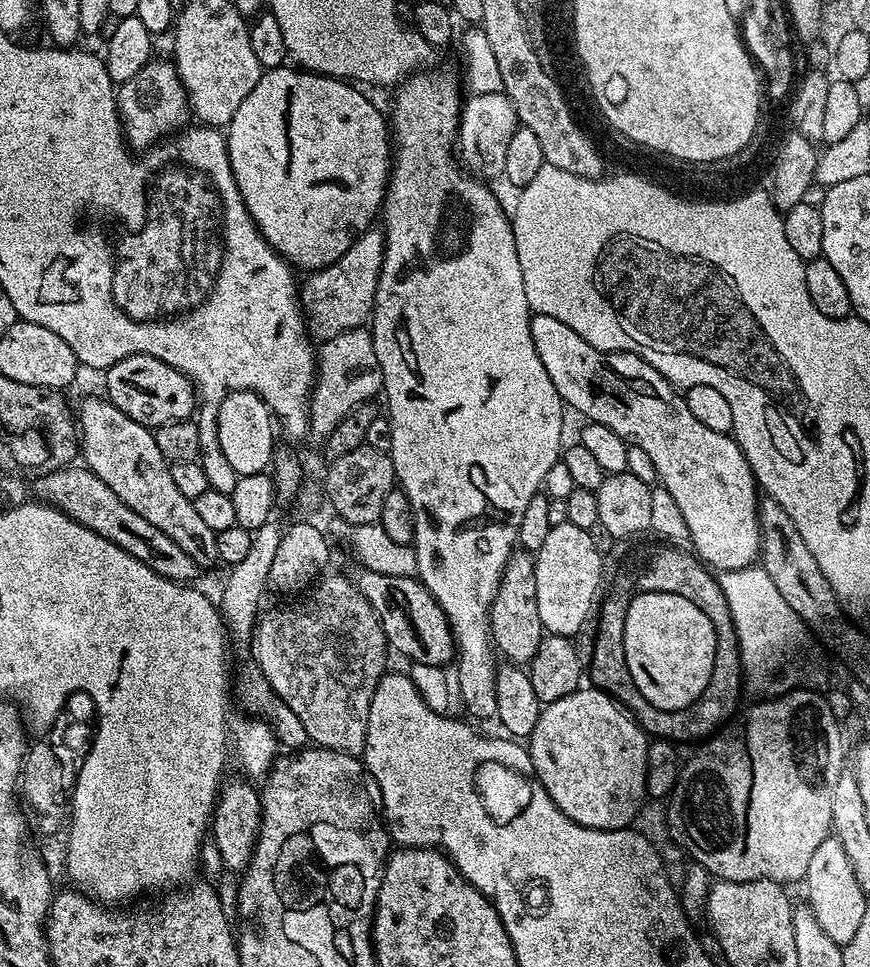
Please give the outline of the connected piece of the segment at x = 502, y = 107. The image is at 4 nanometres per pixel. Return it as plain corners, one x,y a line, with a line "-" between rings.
503,91
496,93
472,94
463,101
460,112
460,128
456,132
455,151
458,160
473,176
485,181
500,180
506,166
506,150
510,138
521,127
518,114

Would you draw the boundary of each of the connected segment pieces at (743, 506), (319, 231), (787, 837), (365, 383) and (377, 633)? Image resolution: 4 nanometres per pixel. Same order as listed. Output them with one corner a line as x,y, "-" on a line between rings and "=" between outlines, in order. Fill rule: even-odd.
550,314
533,315
530,334
534,338
534,350
538,350
538,358
542,358
542,366
546,366
546,374
550,374
550,382
554,382
554,390
558,390
558,394
565,405
571,411
573,408
574,411
581,412
585,416
583,418
585,421
595,422
602,426
610,426
610,430
614,430
614,434
621,436
629,445
638,446
639,449
646,450
647,456
654,462
657,481
666,490
670,490
670,498
674,498
674,503
677,504
678,510
682,514
682,519
686,522
688,540
696,556
704,564
716,570
728,571
734,568
747,568
755,565
760,554
758,485
754,474
750,470
750,462
746,462
746,454
736,445
735,439
729,433
718,433
717,430
709,428
705,423
694,418
694,415
690,414
690,409
684,401
683,395
673,385
669,384
662,374
658,374
658,370
654,370
654,366
650,366
650,362
646,362
641,356
635,356
633,352
603,352
598,350
594,346
590,346
590,342
586,342
586,338
578,338
578,334
574,334
574,330
570,330
570,326
565,326
563,322
558,322
558,318
550,318
=
285,66
265,71
261,75
258,86
246,94
242,106
238,106
238,114
226,125
226,139
228,142
228,157
230,166
234,170
234,182
238,182
238,190
242,194
242,202
246,202
246,210
250,218
256,223
256,229
262,238
279,256
283,256
293,269
308,268
319,270
338,262
356,237
373,227
375,218
384,206
384,192
388,188
388,173
392,171
392,157
394,144
390,139
390,124
384,116
359,92
361,89
355,83
341,80
335,76
323,76
321,72
309,72
296,66
=
808,686
793,688
783,694
764,698
761,704
748,708
728,729
717,731
703,745
701,752
687,757
686,763
681,767
680,780
676,790
667,801
667,835
680,848
685,848
693,856
699,867
707,870
709,877
716,880
729,880
730,882
754,882
755,880
772,880
776,884
791,886
795,880
803,881
810,870
810,858
814,858
814,850
822,846
822,842
830,835
832,819
830,818
830,805
834,795
834,786
838,786
838,778
845,775
846,760
844,764
844,736
840,733
841,721
832,711
831,703
819,696
819,691
=
367,327
346,330
334,338
323,341
318,348
316,362
316,382
312,385
312,395
308,402
308,427
311,435
327,438
354,410
354,406
367,404
379,397
384,387
382,366
378,366
378,354
374,354
374,342
=
327,576
309,587
299,598
293,599
296,601
288,609
272,608
269,612
267,609
259,617
252,644
256,654
254,663
268,679
278,698
282,698
282,702
298,714
298,722
302,722
313,745
360,756
368,733
370,702
386,674
384,659
390,656
390,652
371,602
349,577
347,580
344,576

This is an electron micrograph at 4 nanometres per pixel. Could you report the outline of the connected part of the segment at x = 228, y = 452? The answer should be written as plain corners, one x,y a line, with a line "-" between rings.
232,392
218,410
219,445
239,477
269,471
272,454
278,447
276,432
278,436
272,409
256,392

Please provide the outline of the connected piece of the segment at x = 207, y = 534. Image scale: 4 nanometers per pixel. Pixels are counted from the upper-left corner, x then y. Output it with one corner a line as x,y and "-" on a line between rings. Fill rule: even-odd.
100,396
86,397
80,408
78,404
78,448
82,460
84,456
83,463
91,472
98,474
98,478
102,478
102,482
106,482
106,486
110,486
110,490
114,490
114,494
118,494
118,498
130,506
130,510
142,514
146,522
151,522
162,530
162,534
174,538
174,542
178,542
178,546
182,546
182,550
194,558
197,566
215,565
217,533
210,530
206,522
202,522
192,501
182,494
182,490
178,490
170,462
162,450
158,450
153,429
134,422
134,418
122,414
122,410
118,410
111,400

